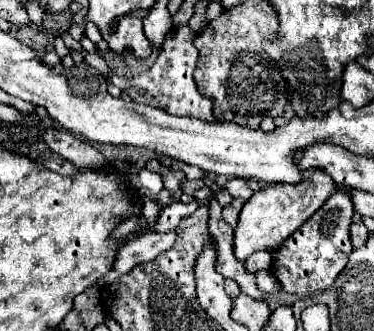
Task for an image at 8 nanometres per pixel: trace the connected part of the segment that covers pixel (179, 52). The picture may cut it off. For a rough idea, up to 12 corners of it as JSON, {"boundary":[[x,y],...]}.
{"boundary":[[171,29],[149,71],[112,73],[121,91],[149,91],[171,115],[217,121],[193,81],[191,29]]}

